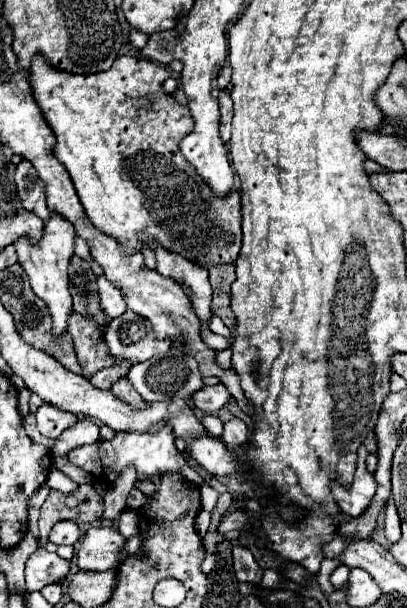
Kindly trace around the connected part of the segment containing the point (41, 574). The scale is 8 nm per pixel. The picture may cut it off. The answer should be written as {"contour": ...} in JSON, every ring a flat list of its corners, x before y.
{"contour":[[45,549,35,551,25,567,27,591,41,591,49,583,61,583,69,573,69,561]]}

